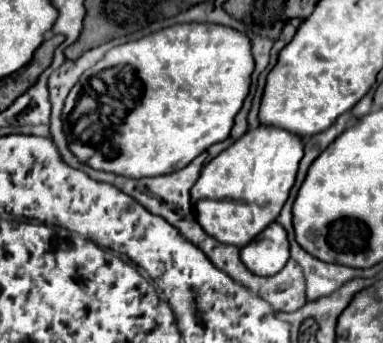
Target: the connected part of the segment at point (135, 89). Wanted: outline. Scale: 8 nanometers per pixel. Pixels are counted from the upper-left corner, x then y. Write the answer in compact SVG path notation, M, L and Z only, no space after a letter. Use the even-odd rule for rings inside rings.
M182 23L118 45L80 77L66 99L62 119L70 137L68 147L82 163L130 179L174 173L210 145L230 135L234 117L250 91L252 71L254 57L250 37L224 25ZM90 111L98 111L100 117L92 117L92 127L86 127L76 137L76 121Z

